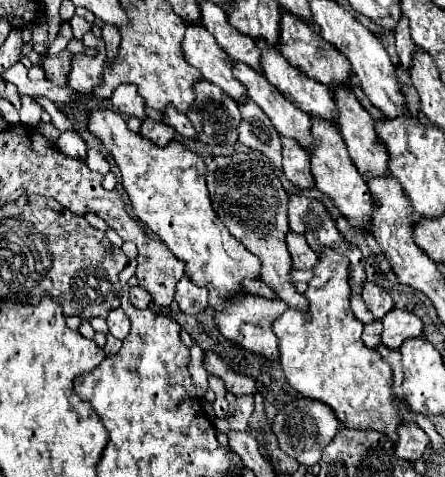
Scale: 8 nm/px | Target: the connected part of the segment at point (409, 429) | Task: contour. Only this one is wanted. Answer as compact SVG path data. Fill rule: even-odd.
M403 421L397 429L399 433L399 441L395 445L395 453L397 457L401 459L407 459L407 461L415 461L423 455L425 447L429 445L429 437L425 435L425 431L421 431L415 423L407 423Z

